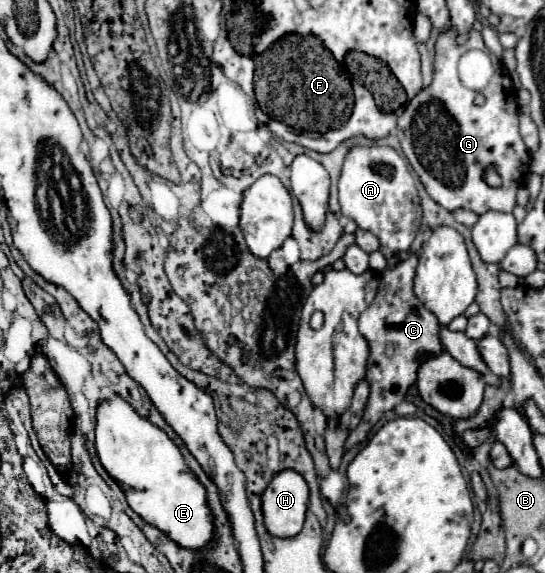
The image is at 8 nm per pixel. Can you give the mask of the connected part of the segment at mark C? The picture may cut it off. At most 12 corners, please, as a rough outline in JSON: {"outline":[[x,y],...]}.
{"outline":[[418,256],[380,274],[360,314],[370,398],[346,448],[442,354],[440,322],[416,298]]}

